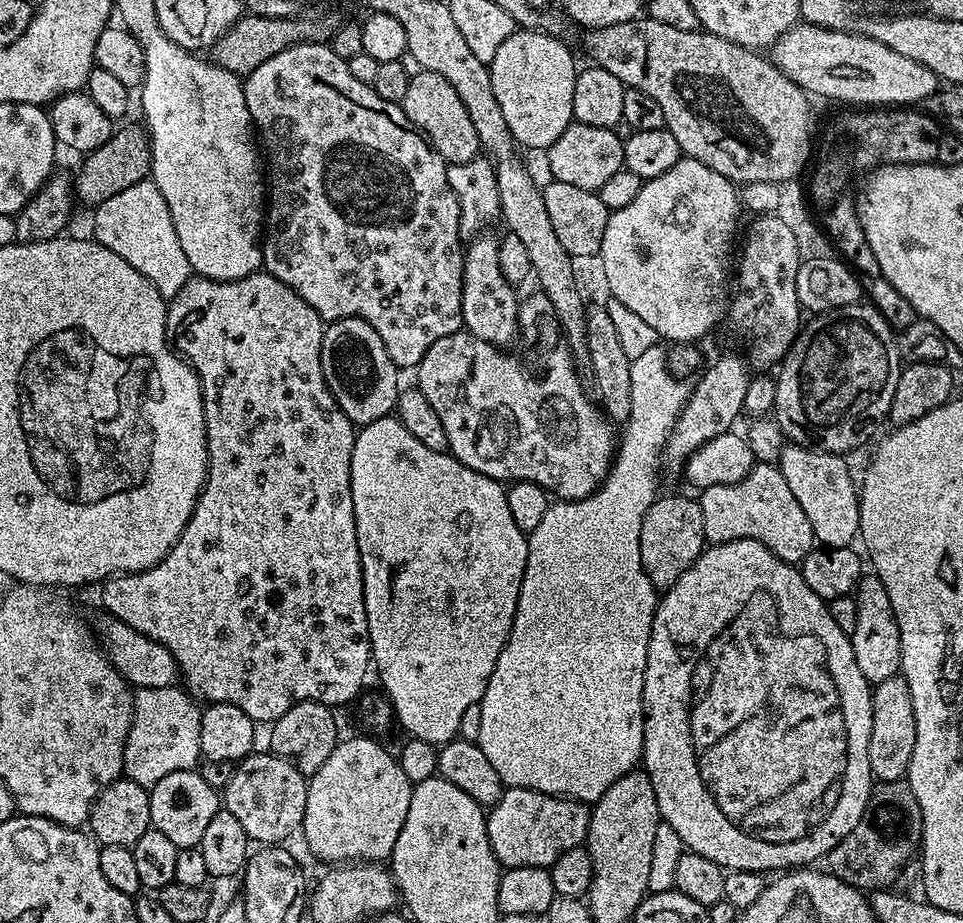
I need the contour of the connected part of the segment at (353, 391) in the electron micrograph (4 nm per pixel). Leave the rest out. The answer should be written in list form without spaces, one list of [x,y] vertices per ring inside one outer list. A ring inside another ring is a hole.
[[[333,320],[325,327],[322,338],[322,350],[320,351],[322,362],[322,374],[330,394],[336,399],[336,404],[350,418],[353,425],[363,426],[374,422],[383,416],[393,415],[396,407],[396,399],[402,391],[402,383],[396,375],[398,369],[396,363],[386,354],[386,346],[382,346],[382,338],[374,334],[374,330],[364,320]]]

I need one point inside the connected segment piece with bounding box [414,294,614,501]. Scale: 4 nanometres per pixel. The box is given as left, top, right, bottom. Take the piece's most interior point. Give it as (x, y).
(500, 420)

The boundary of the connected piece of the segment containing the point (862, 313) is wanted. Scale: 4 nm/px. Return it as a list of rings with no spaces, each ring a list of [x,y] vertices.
[[[868,302],[851,304],[845,308],[836,308],[833,312],[816,314],[811,317],[812,321],[805,323],[796,336],[796,340],[790,346],[790,350],[784,355],[778,371],[775,373],[776,381],[776,403],[774,407],[774,418],[778,426],[784,432],[785,441],[800,444],[802,447],[816,448],[818,451],[835,452],[839,454],[849,454],[855,448],[860,448],[876,432],[876,427],[880,423],[888,420],[888,411],[894,402],[894,390],[898,386],[898,378],[902,361],[900,351],[896,348],[897,337],[890,325],[884,320],[882,313]]]

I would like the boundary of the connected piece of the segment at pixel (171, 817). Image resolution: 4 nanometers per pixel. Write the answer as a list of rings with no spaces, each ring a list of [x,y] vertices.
[[[196,770],[166,774],[162,782],[152,787],[148,797],[152,827],[166,834],[166,838],[170,838],[170,842],[174,842],[178,849],[199,848],[210,818],[214,818],[214,814],[222,808],[221,793],[211,788]]]

